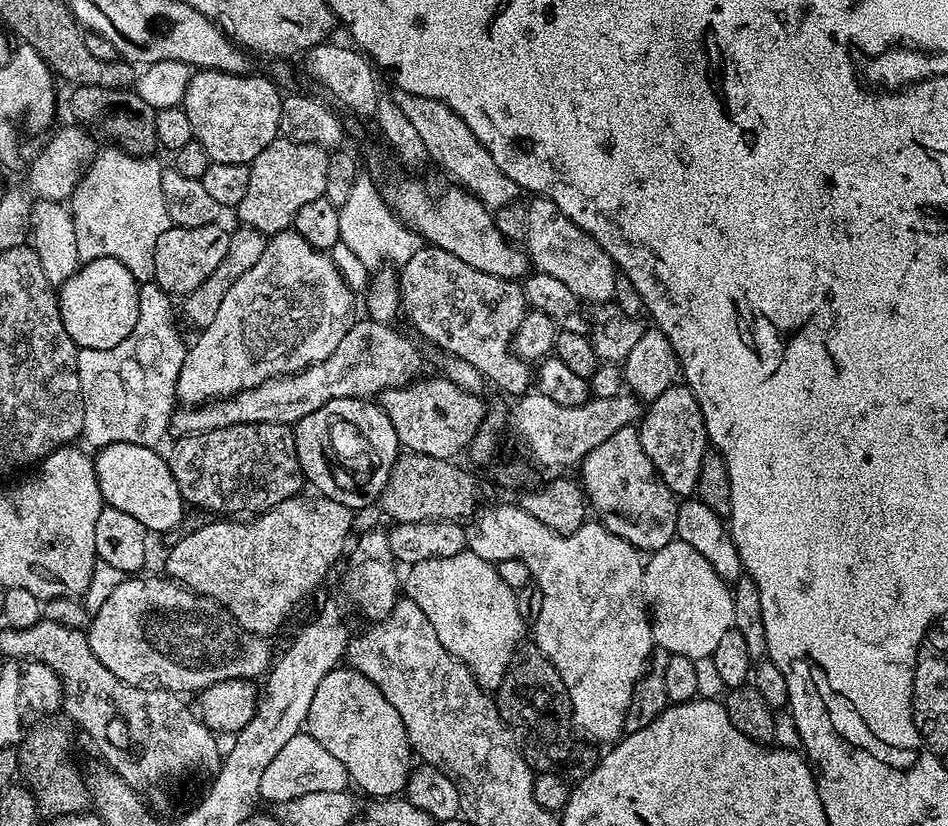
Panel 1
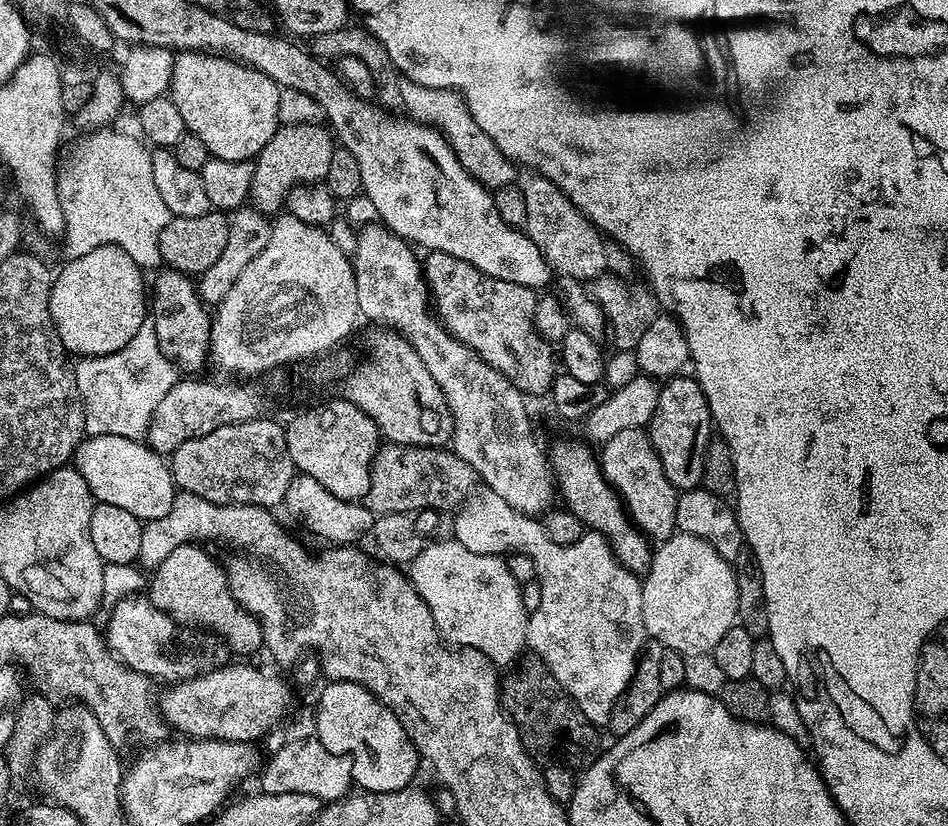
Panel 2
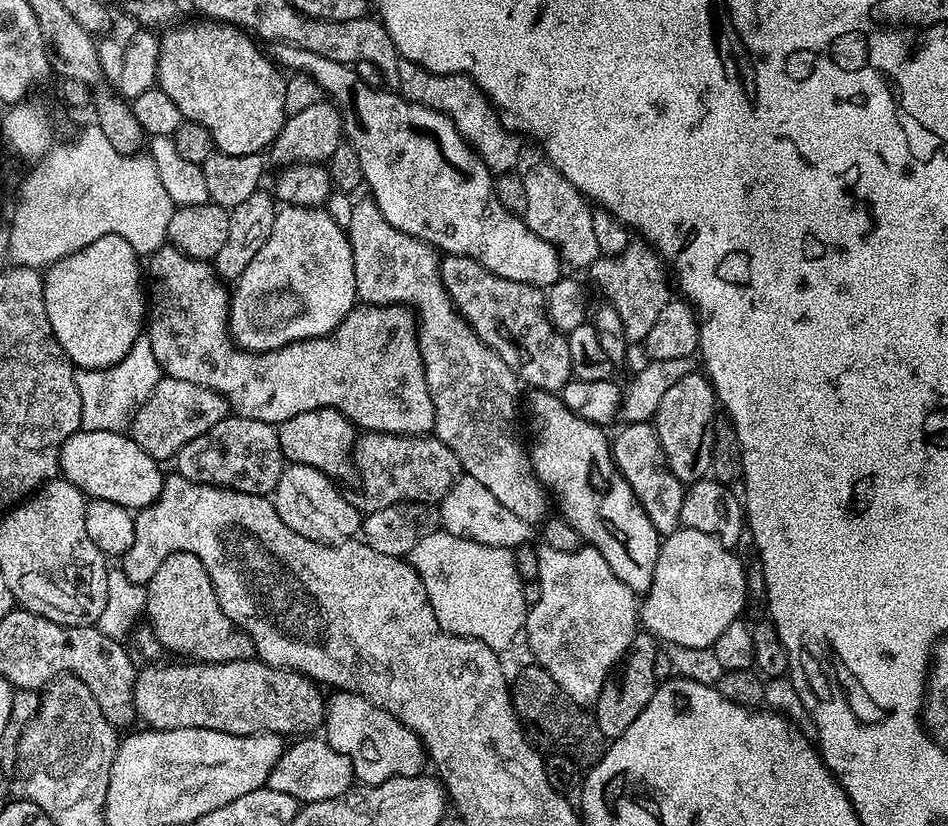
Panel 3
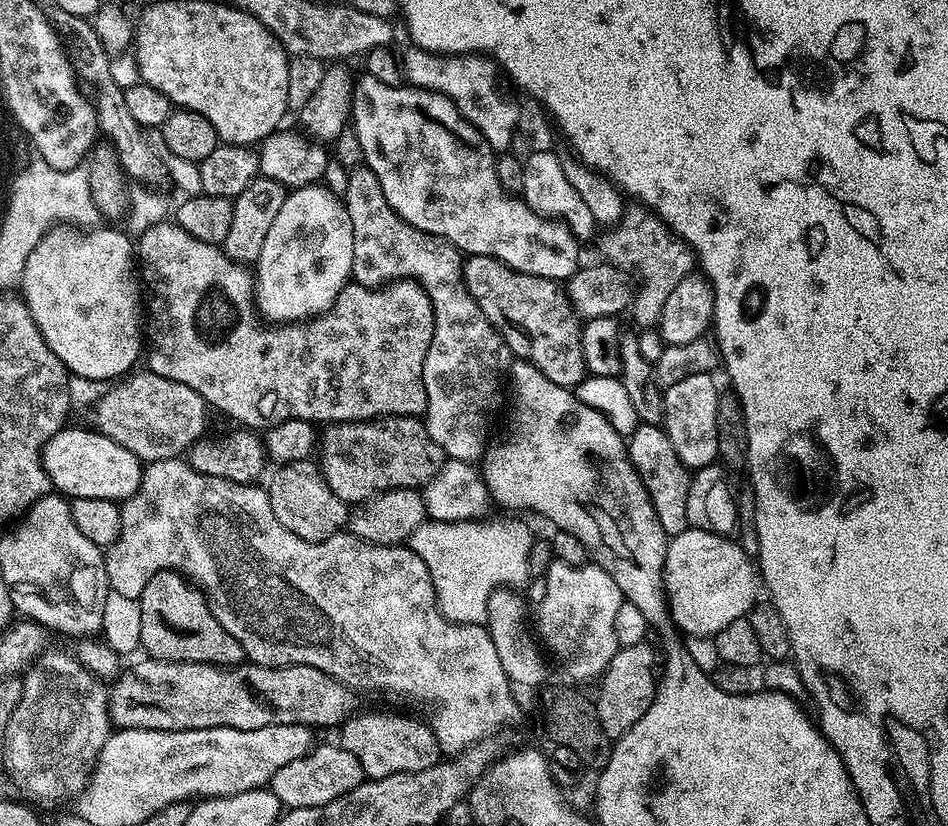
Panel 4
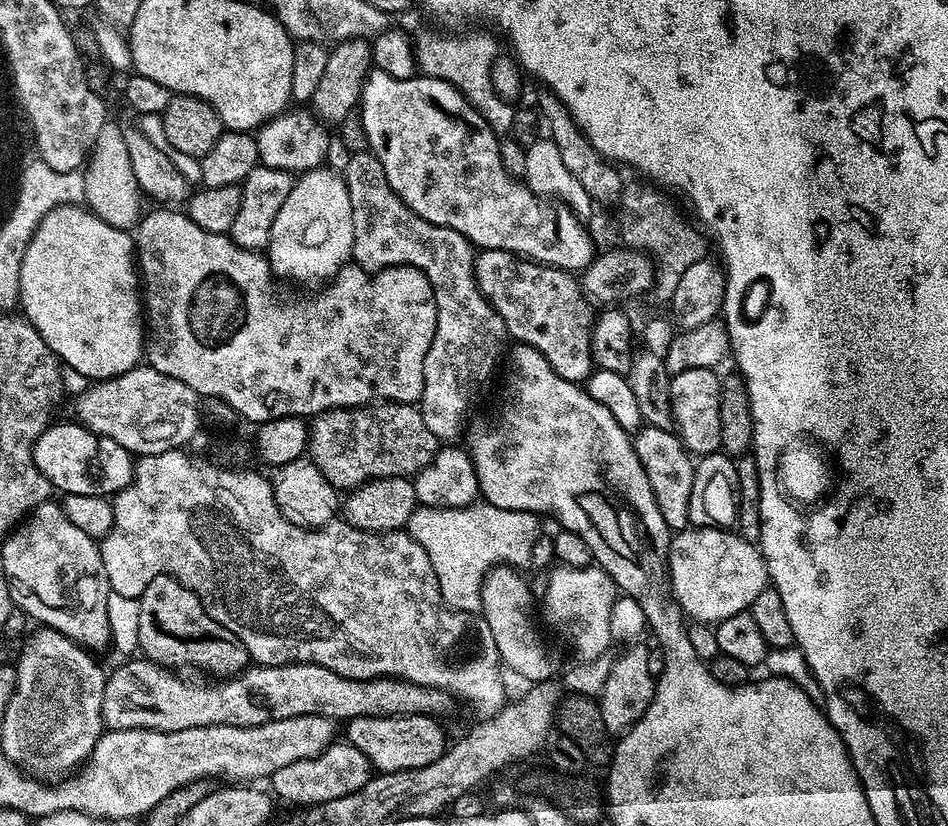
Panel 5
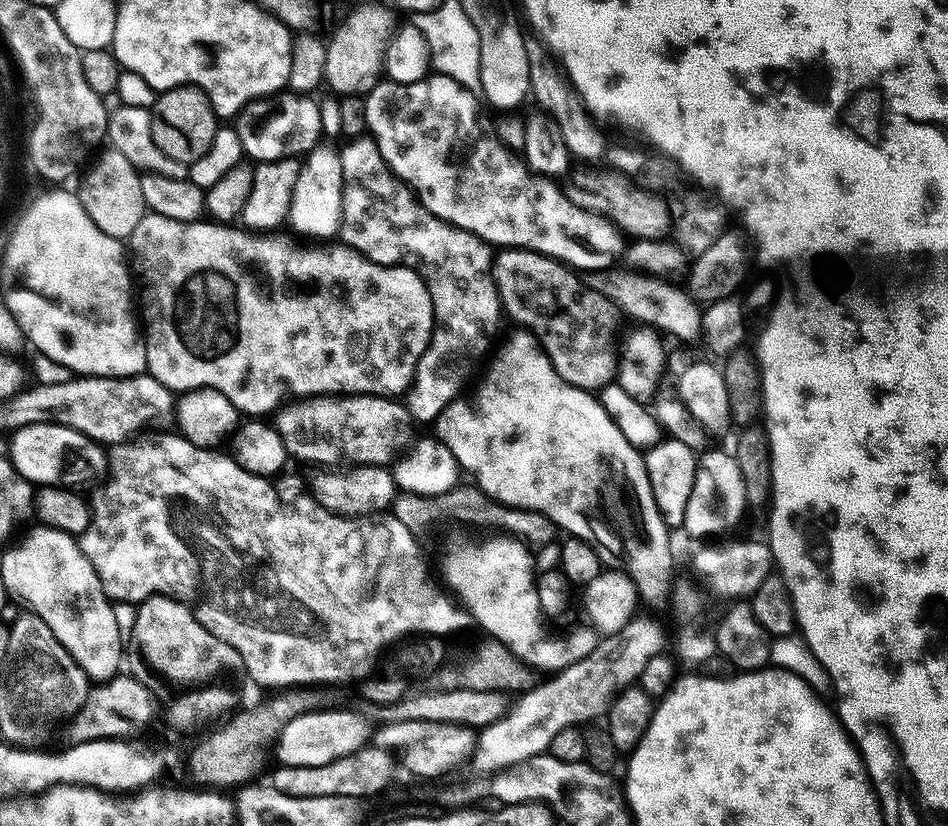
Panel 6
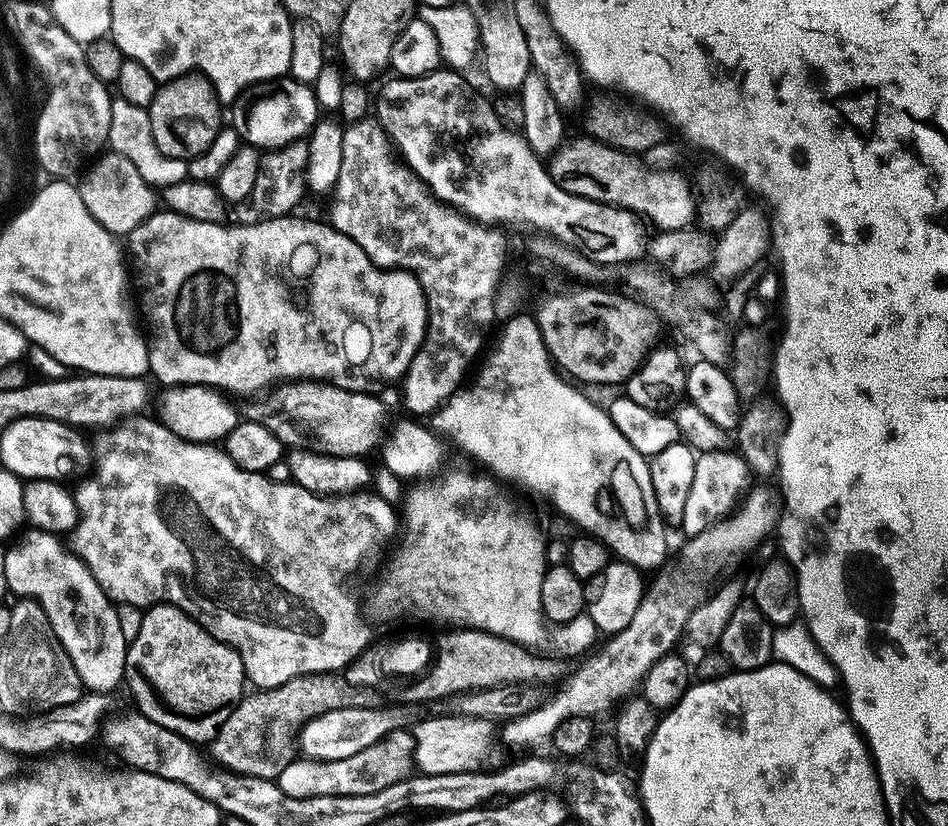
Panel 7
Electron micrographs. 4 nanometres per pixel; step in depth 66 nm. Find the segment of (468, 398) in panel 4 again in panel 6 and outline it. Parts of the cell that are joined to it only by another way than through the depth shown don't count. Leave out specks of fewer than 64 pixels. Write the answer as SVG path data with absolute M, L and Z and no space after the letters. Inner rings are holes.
M352 138L345 144L348 145L339 149L344 179L344 218L340 224L339 239L344 239L341 241L347 247L361 252L367 260L372 260L375 264L410 266L415 272L419 272L428 286L430 298L434 301L437 321L441 325L449 324L449 328L437 327L433 331L428 349L418 362L416 377L412 380L412 387L406 396L406 407L413 421L434 422L442 414L442 410L446 410L446 406L463 393L460 391L467 386L472 371L476 367L479 369L482 361L489 355L488 347L500 328L500 295L496 293L496 283L492 280L494 252L485 240L479 240L466 230L434 218L434 214L423 208L411 189L397 176L393 176L371 138Z

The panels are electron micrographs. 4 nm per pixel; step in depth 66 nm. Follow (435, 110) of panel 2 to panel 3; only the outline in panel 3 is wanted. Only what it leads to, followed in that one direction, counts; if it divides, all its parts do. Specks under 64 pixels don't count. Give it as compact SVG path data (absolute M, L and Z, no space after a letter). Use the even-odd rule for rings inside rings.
M401 58L398 62L398 86L395 91L410 102L433 108L449 116L465 142L477 152L493 174L517 171L516 163L520 160L520 144L516 140L519 139L505 128L497 109L492 107L492 103L489 102L483 90L467 74L439 76L428 72L419 64Z

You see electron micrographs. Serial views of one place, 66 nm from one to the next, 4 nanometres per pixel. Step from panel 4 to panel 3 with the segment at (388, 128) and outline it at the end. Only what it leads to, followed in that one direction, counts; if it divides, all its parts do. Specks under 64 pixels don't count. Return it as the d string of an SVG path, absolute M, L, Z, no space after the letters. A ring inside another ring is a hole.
M273 43L270 55L281 69L292 74L301 72L314 78L321 93L336 105L344 123L344 139L350 146L354 146L358 162L362 162L364 184L372 191L369 192L370 199L378 206L378 210L382 210L382 218L386 218L390 226L425 240L441 253L474 258L474 262L486 266L486 270L502 278L510 278L510 282L526 282L546 290L560 280L562 261L556 247L538 238L538 234L534 234L534 230L530 230L519 215L502 206L495 196L493 172L465 142L449 116L410 102L395 91L380 86L372 87L356 73L353 65L322 58L300 45Z

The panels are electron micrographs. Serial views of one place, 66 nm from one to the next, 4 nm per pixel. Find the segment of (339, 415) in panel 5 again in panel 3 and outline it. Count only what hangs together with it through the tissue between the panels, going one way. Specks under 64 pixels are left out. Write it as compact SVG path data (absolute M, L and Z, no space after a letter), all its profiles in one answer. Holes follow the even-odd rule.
M364 432L353 447L352 458L355 475L360 475L360 493L353 495L351 502L361 514L386 510L386 506L395 504L435 505L462 475L460 460L454 450L432 434L399 436Z

